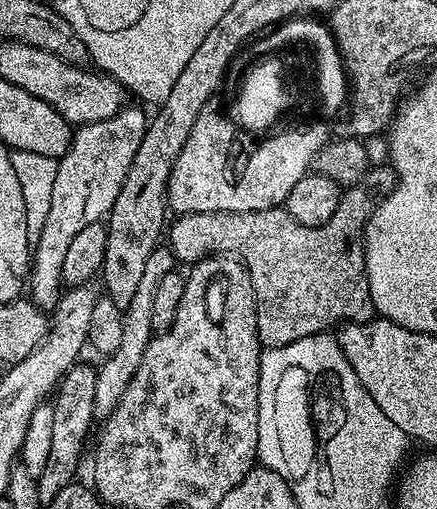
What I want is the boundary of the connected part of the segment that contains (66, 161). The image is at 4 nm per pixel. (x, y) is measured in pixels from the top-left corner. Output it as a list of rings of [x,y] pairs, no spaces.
[[[126,107],[111,119],[99,119],[99,123],[87,123],[73,134],[69,149],[57,162],[55,188],[51,191],[51,207],[47,219],[43,219],[43,231],[31,249],[31,268],[27,278],[27,293],[34,305],[52,311],[56,309],[63,286],[63,258],[71,239],[91,223],[108,218],[115,199],[127,179],[131,159],[143,143],[147,113],[141,109]]]

